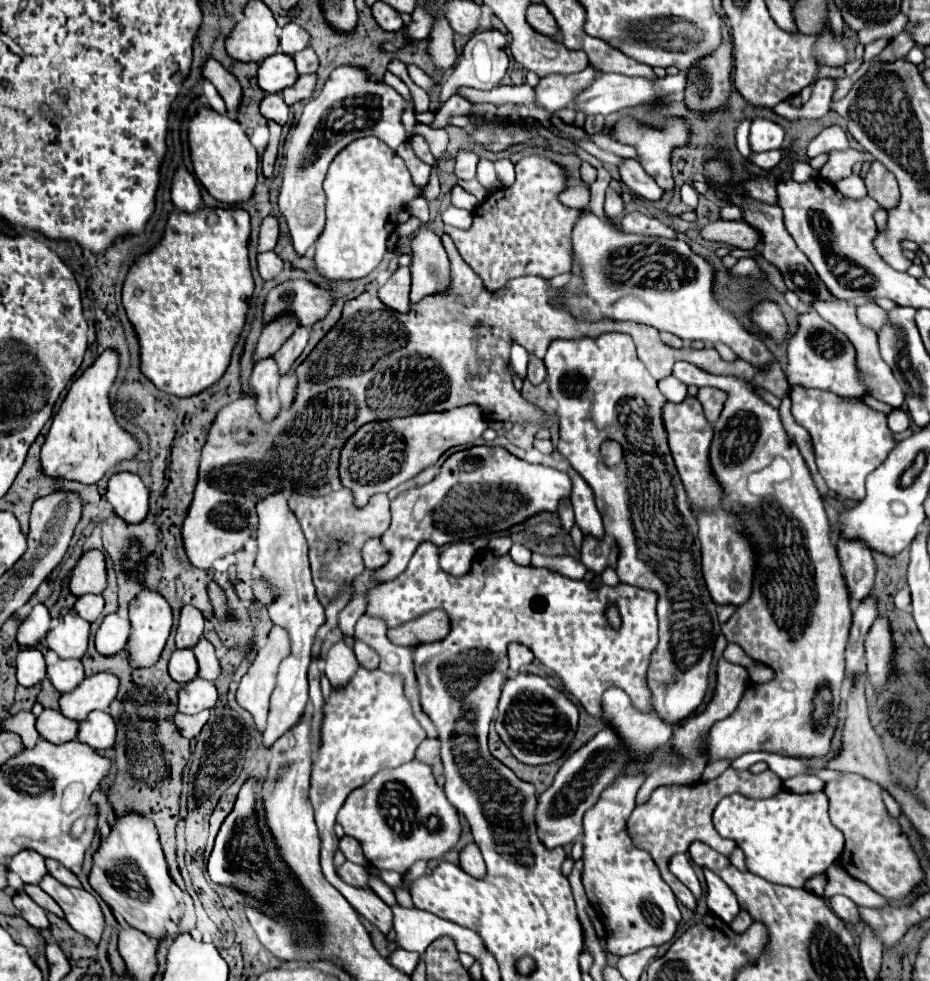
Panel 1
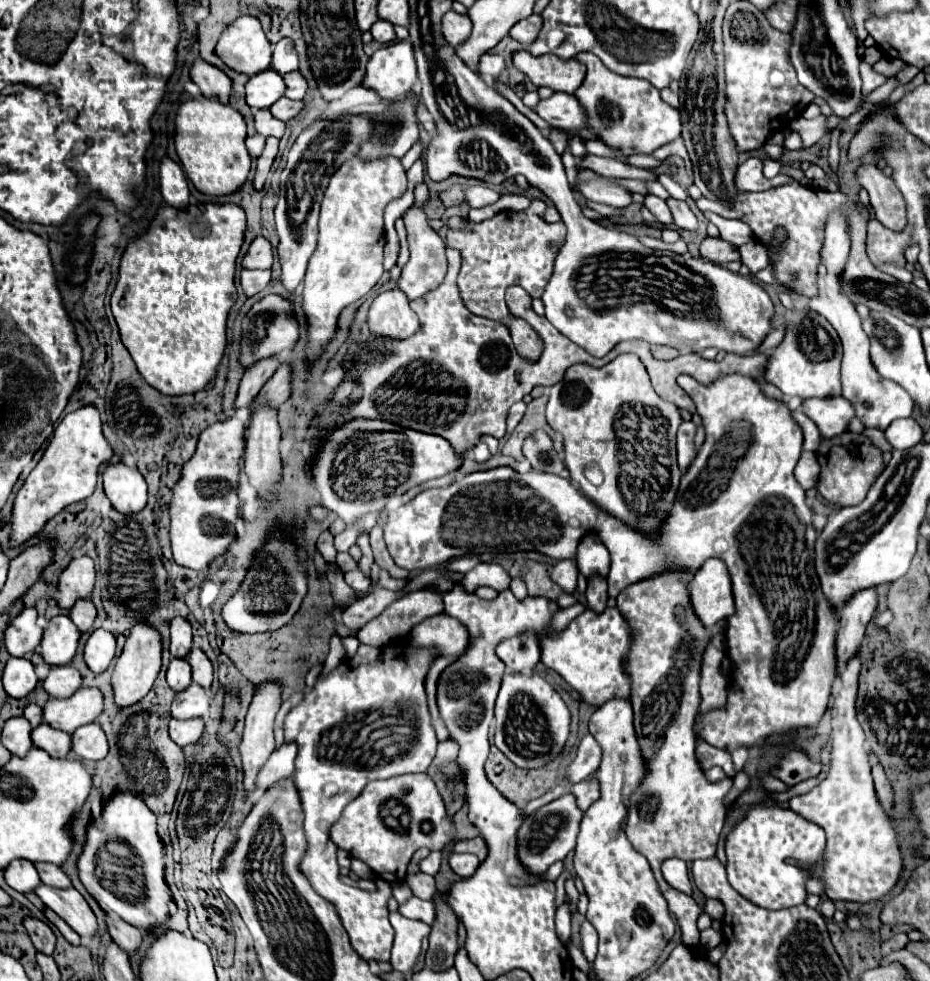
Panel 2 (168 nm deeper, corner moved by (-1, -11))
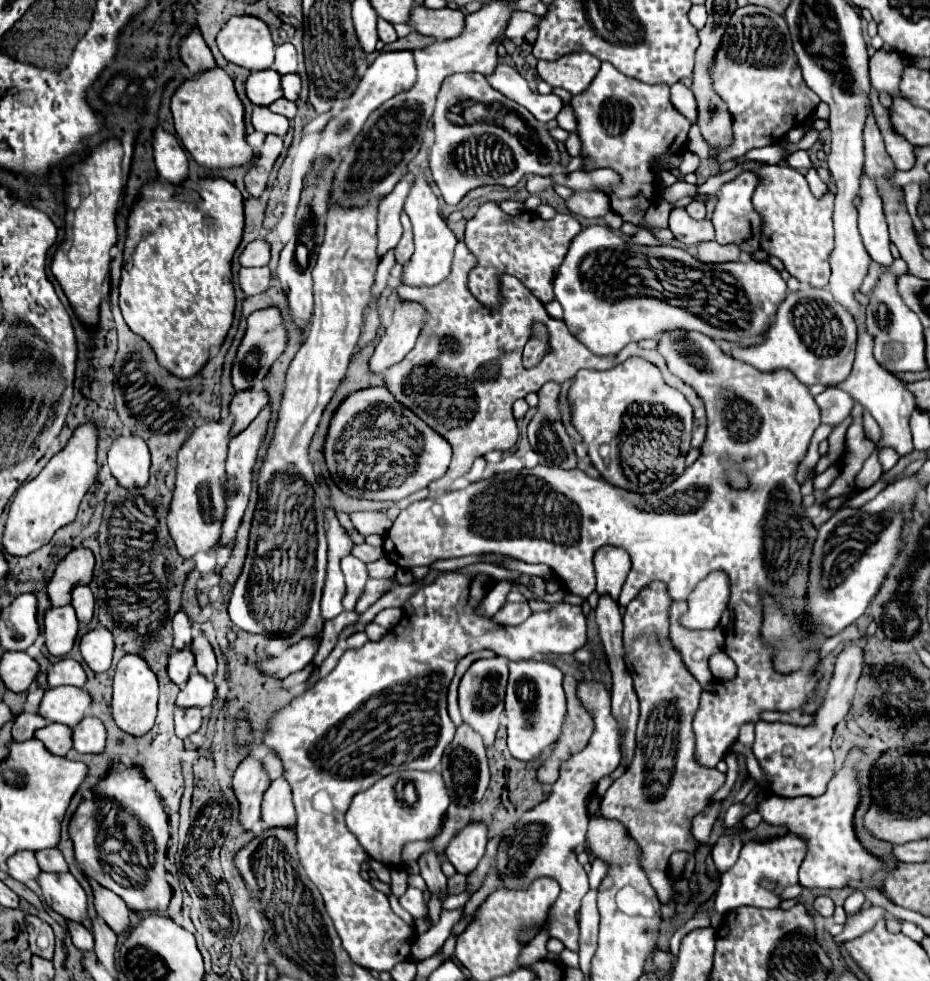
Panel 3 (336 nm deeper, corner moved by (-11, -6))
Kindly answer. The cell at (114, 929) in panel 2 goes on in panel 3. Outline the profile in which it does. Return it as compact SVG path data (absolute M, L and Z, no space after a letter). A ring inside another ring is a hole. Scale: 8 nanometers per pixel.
M97 886L97 888L93 888L93 892L95 892L95 910L97 910L97 914L117 934L127 934L129 928L131 928L131 918L129 918L131 912L129 912L127 904L107 888Z

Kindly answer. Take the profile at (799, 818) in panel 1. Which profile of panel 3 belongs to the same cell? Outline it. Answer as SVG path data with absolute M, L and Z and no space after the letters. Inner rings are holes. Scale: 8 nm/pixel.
M793 832L771 838L771 840L747 840L737 864L721 874L721 886L717 888L715 908L725 914L739 906L757 906L757 908L779 908L783 898L775 890L761 888L761 880L771 880L775 888L789 888L799 882L797 872L807 854L807 840L797 838Z

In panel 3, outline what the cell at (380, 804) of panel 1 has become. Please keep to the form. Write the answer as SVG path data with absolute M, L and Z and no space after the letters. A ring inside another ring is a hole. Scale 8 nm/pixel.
M393 772L379 782L375 782L371 788L367 788L361 794L355 794L347 814L345 822L349 832L359 840L359 844L365 848L365 852L379 860L381 864L389 868L405 868L403 862L403 846L413 840L429 840L435 838L443 828L443 818L449 806L449 794L445 790L443 778L439 772ZM413 782L417 790L417 802L407 804L401 796L397 786Z

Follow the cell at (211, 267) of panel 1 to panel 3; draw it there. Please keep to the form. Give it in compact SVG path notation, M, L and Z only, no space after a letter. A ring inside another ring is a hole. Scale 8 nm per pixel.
M223 178L199 180L199 184L187 180L181 186L165 186L161 182L147 184L129 214L119 308L127 326L151 344L159 364L163 364L163 368L167 368L173 376L197 376L199 368L207 364L211 348L219 348L231 328L235 310L231 264L235 250L243 240L243 214L241 192Z

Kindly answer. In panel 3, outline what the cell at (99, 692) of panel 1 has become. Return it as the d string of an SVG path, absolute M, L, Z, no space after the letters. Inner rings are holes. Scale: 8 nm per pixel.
M77 686L47 688L39 706L39 714L51 722L75 728L87 716L87 708L91 706L91 702L91 694Z

